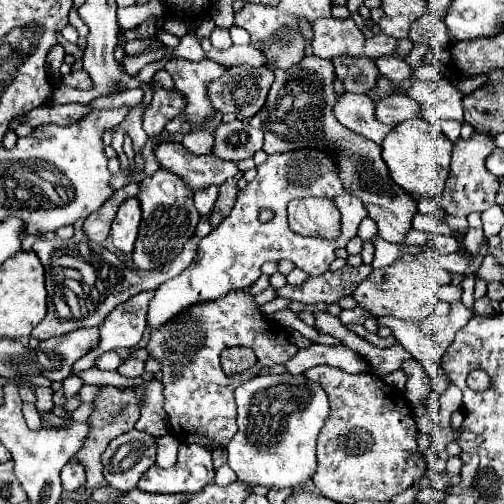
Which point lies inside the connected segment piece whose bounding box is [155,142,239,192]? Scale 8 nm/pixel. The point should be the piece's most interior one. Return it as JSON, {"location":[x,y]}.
{"location":[197,172]}

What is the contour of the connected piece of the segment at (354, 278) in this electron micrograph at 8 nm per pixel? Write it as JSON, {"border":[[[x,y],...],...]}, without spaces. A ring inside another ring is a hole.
{"border":[[[343,266],[337,272],[325,272],[319,276],[309,276],[301,286],[283,286],[277,290],[277,296],[297,300],[303,304],[333,304],[343,296],[353,294],[353,290],[369,276],[371,266]]]}

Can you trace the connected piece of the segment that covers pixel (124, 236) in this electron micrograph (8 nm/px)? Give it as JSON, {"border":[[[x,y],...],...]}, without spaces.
{"border":[[[135,198],[125,200],[117,214],[115,220],[111,224],[111,238],[113,238],[113,246],[123,252],[123,254],[131,254],[133,252],[133,242],[137,238],[137,230],[139,230],[139,222],[141,222],[141,208],[139,202]]]}

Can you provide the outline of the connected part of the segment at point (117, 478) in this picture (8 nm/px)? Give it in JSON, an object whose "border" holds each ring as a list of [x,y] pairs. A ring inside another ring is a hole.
{"border":[[[129,430],[117,436],[101,456],[105,480],[119,490],[133,490],[157,460],[157,436]]]}

